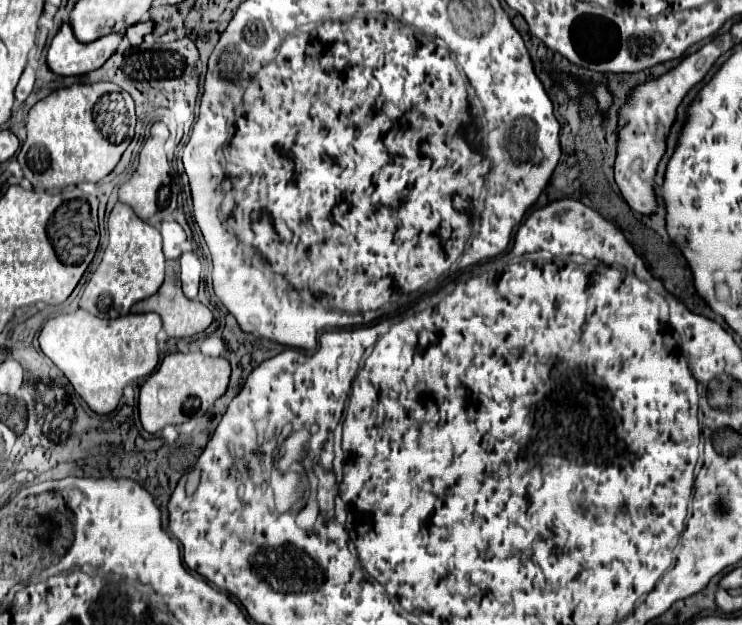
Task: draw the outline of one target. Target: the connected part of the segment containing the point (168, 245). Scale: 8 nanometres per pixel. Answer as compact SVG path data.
M170 217L160 225L160 233L164 239L164 255L166 259L178 259L182 255L182 243L186 241L184 229Z

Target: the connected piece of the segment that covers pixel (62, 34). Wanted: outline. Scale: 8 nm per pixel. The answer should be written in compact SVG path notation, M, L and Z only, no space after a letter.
M64 23L50 43L46 57L48 69L62 77L90 73L104 65L104 61L116 51L122 39L122 33L112 33L108 37L100 37L100 41L84 45L76 41L70 23Z

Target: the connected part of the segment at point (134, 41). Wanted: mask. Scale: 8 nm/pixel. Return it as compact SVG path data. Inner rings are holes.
M152 21L132 25L132 27L128 27L128 29L126 29L126 39L130 41L130 45L134 45L134 47L136 47L136 45L140 45L140 43L142 43L144 35L152 33L152 29L154 29L154 23L152 23Z

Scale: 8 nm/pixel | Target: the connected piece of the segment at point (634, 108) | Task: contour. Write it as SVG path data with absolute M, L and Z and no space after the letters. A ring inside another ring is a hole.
M710 41L700 51L688 55L676 69L656 81L648 81L632 89L628 101L620 109L618 119L618 157L614 179L624 201L642 215L656 213L656 169L666 153L666 139L676 121L676 111L686 93L700 83L716 59L722 55L722 41Z

